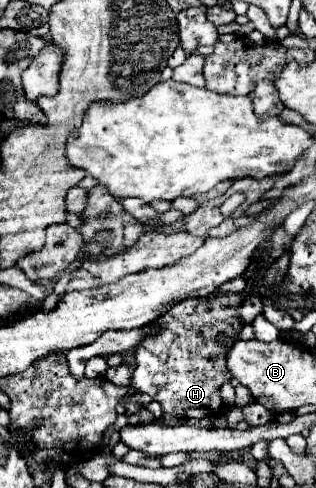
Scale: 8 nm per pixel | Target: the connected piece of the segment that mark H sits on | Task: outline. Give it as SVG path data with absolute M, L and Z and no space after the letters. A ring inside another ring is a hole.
M222 293L212 297L212 301L206 299L184 299L176 303L168 313L164 313L160 319L156 319L150 327L150 333L142 339L142 343L136 347L136 369L132 373L132 387L140 393L148 393L154 401L162 405L162 411L174 413L178 417L214 417L222 413L222 399L218 395L218 389L222 383L230 381L230 371L226 367L226 351L230 345L222 345L216 341L218 333L226 335L238 335L242 329L242 323L238 319L236 307L242 305L240 295L236 293Z

